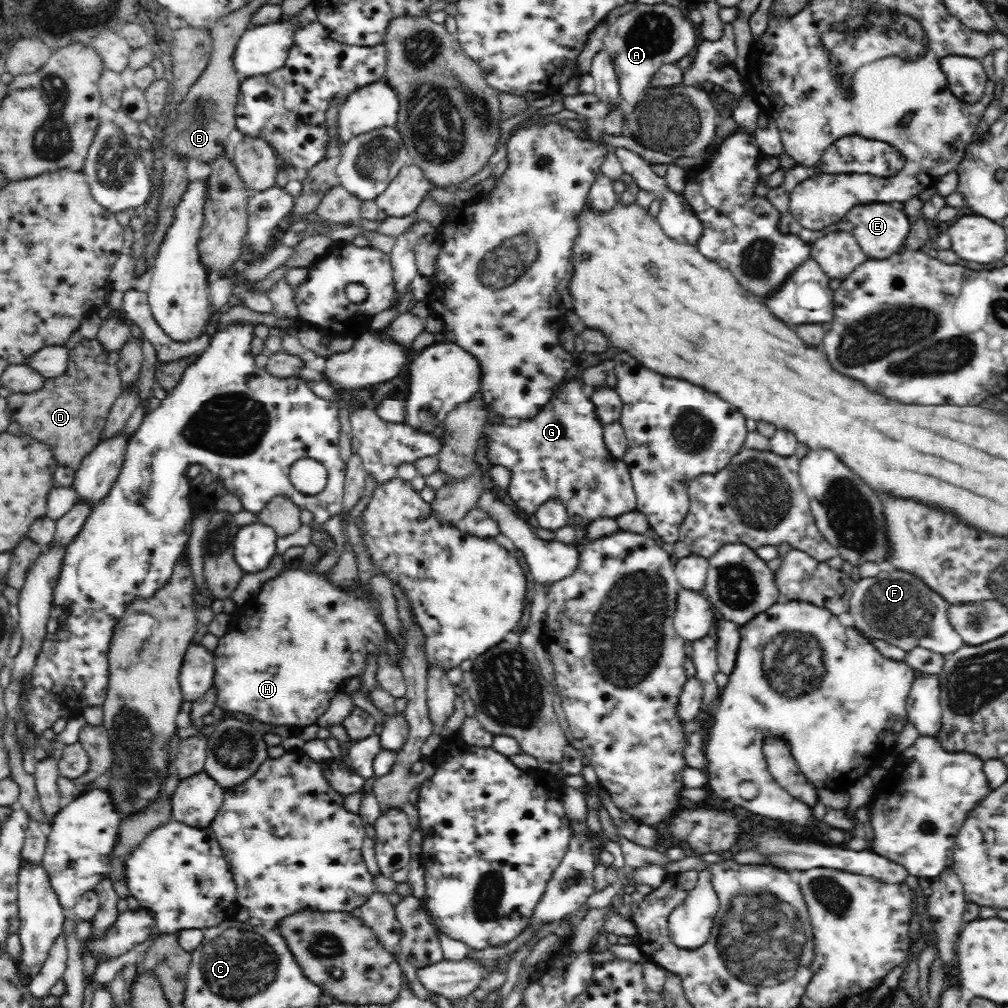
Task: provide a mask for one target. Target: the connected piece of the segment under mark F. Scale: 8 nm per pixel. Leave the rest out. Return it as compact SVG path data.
M885 568L876 577L861 578L855 584L849 613L864 635L883 640L906 652L922 647L948 656L965 645L964 639L950 624L947 615L949 608L950 604L926 586L920 577Z

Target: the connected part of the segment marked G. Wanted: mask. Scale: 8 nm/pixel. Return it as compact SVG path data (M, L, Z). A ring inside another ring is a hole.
M578 372L570 376L568 383L560 386L560 394L544 404L534 418L528 418L518 424L504 424L502 420L491 419L482 428L485 438L486 467L504 466L510 470L509 486L505 492L512 497L518 509L535 515L536 511L548 500L558 499L568 513L568 526L580 526L584 529L591 522L601 518L616 518L637 510L637 496L633 489L629 466L622 459L614 459L603 437L603 424L599 421L596 405L585 396ZM579 516L581 523L574 524L572 518Z

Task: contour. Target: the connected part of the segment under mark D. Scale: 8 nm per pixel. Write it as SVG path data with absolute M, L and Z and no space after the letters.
M82 339L76 348L69 352L68 370L65 370L63 375L46 379L42 390L32 391L28 394L11 394L8 396L7 402L11 420L18 422L24 435L30 435L36 441L42 441L50 446L57 466L66 466L77 471L78 465L101 440L105 420L115 401L123 392L124 383L119 375L119 352L105 351L98 339Z

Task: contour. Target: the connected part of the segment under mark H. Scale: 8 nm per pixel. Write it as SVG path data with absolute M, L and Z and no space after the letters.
M302 570L284 572L284 574L280 574L278 578L274 578L272 582L266 582L264 586L262 585L260 600L256 602L256 608L254 608L256 614L248 614L248 618L246 618L248 624L242 624L242 622L244 622L244 616L242 616L242 614L240 614L238 618L231 617L231 625L227 634L219 638L217 647L211 650L215 662L213 686L217 688L216 705L224 711L250 714L250 716L255 716L255 720L265 724L276 724L276 726L288 727L310 726L310 724L315 724L316 718L326 712L330 698L339 691L338 688L340 688L340 684L338 684L338 682L342 682L344 678L361 676L362 670L364 670L364 664L366 664L366 654L376 654L376 650L382 648L384 642L386 642L386 628L384 628L382 622L378 620L380 610L378 610L376 598L364 600L362 596L364 596L364 594L362 594L360 590L348 594L348 592L344 592L342 588L332 586L326 578L320 578L316 572L302 572Z

